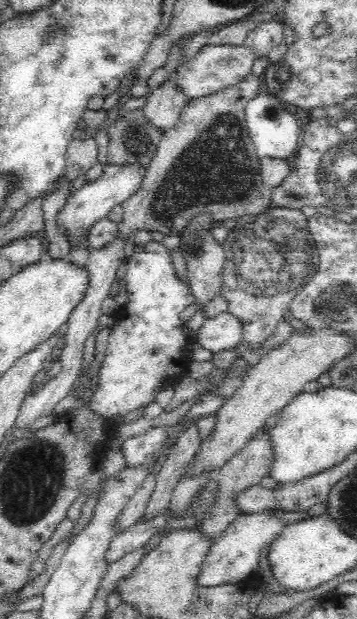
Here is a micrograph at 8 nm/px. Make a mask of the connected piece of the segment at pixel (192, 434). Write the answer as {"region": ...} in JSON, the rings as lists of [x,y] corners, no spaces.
{"region":[[[197,424],[188,426],[184,432],[179,434],[174,447],[165,458],[165,462],[163,462],[163,466],[156,476],[154,491],[147,503],[147,508],[145,508],[144,518],[140,523],[147,522],[153,516],[159,516],[166,511],[169,502],[171,502],[171,494],[173,494],[175,485],[180,481],[190,460],[198,451],[200,442]]]}

